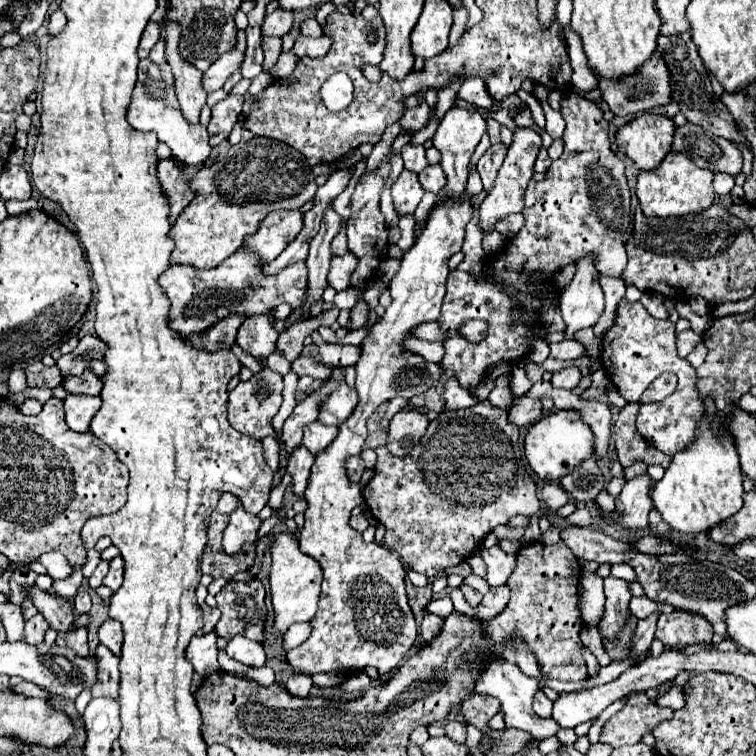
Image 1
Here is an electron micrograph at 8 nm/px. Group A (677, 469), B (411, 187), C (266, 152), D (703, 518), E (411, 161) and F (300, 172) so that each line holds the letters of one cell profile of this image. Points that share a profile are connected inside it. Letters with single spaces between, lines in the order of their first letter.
A D
B
C F
E

